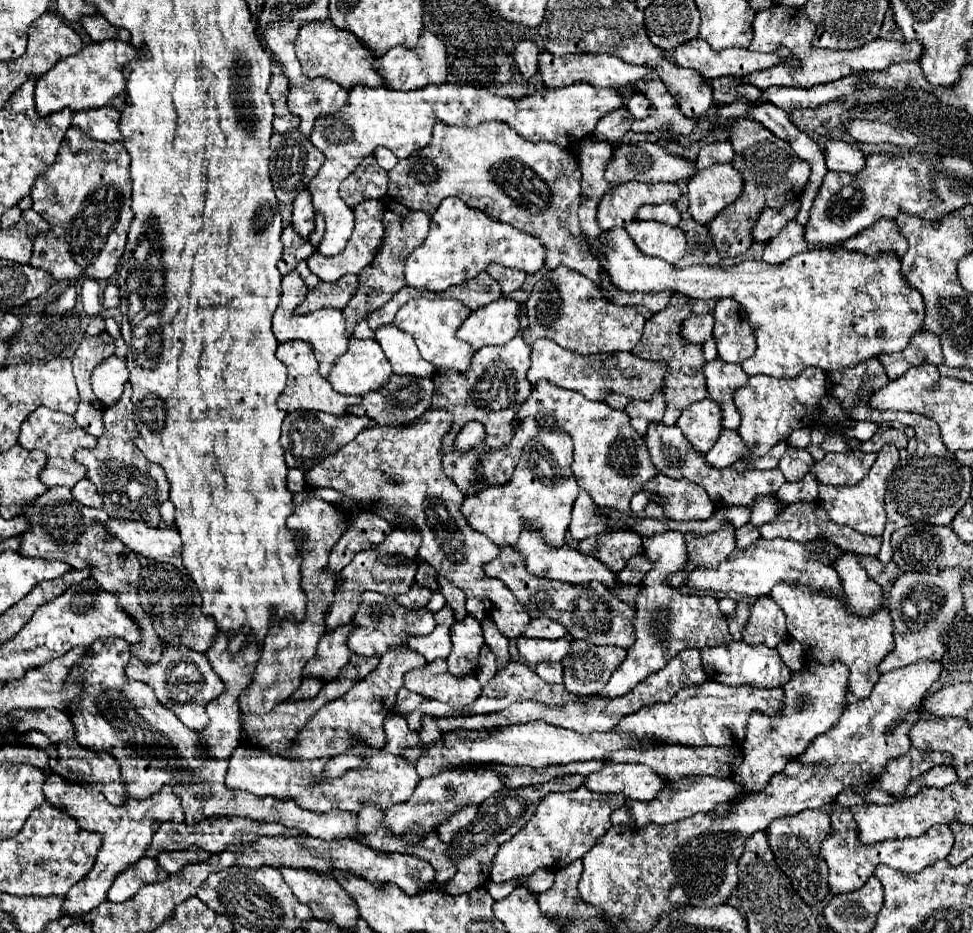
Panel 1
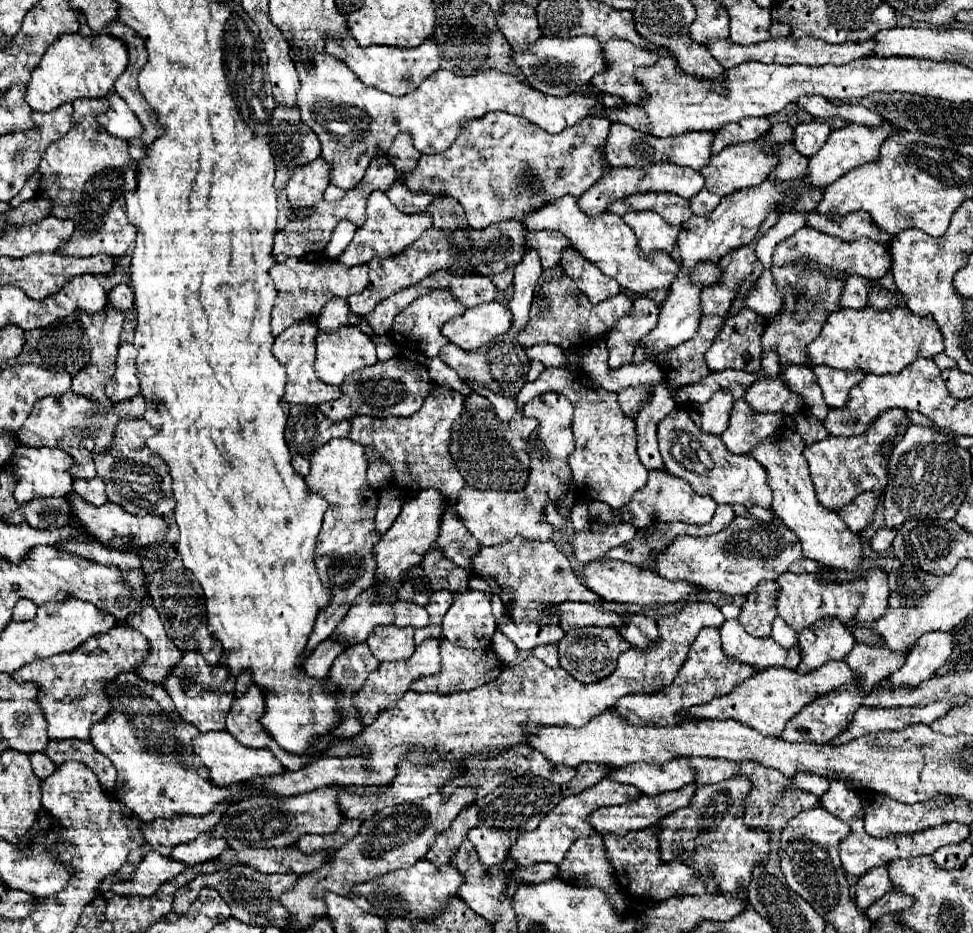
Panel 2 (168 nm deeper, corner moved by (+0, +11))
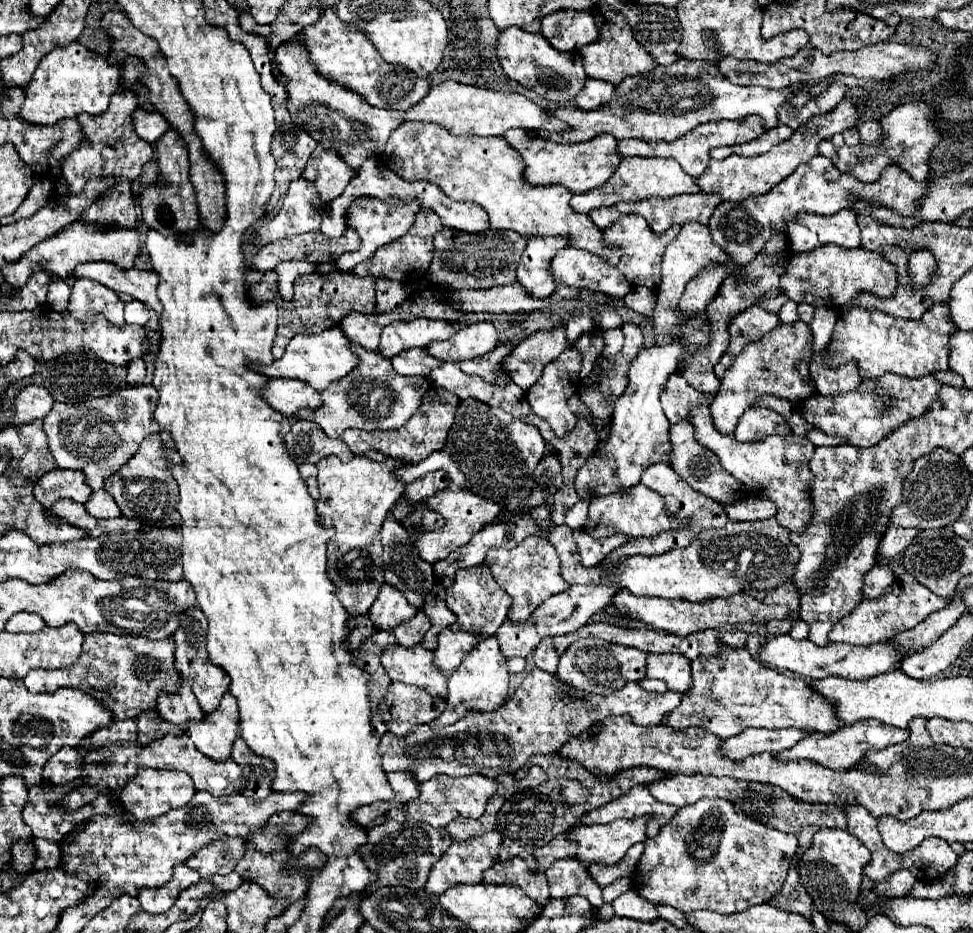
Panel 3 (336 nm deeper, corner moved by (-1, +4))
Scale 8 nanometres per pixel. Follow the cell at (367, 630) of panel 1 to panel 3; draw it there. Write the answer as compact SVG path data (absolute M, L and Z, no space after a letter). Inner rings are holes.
M392 643L382 651L380 663L392 681L418 685L430 695L446 699L446 679L438 669L434 669L432 651L422 645L404 647Z

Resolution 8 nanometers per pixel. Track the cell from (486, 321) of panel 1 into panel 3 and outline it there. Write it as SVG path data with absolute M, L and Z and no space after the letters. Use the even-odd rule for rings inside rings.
M480 321L468 327L462 327L446 341L430 343L430 355L442 361L464 361L476 359L490 353L498 345L498 331L492 321Z

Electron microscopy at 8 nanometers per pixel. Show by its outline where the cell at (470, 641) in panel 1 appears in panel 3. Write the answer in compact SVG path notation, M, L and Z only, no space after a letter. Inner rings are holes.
M478 565L478 567L470 567L470 569L460 569L456 573L452 587L446 591L446 603L458 617L456 623L452 623L448 629L474 633L474 635L478 635L480 641L484 641L486 637L492 637L496 633L496 629L502 625L502 621L506 619L506 613L510 607L510 597L498 587L498 583L490 575L488 567Z

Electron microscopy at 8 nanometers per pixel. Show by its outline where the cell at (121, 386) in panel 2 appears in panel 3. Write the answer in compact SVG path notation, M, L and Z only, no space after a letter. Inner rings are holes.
M132 359L132 361L126 365L126 369L128 369L128 373L126 373L126 383L128 383L130 387L142 385L142 381L144 381L144 377L146 377L146 365L144 365L144 361L142 361L142 359Z

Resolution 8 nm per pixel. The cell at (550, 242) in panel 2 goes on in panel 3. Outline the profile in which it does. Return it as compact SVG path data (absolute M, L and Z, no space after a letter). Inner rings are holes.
M564 247L554 255L550 273L556 285L584 287L614 297L624 297L632 287L624 275L616 267L608 267L602 257L572 247Z

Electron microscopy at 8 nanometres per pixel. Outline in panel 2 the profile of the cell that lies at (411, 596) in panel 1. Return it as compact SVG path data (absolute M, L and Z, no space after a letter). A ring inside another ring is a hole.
M393 602L393 610L395 610L395 626L405 628L405 626L413 626L413 628L423 628L429 622L429 614L423 606L417 606L413 602Z

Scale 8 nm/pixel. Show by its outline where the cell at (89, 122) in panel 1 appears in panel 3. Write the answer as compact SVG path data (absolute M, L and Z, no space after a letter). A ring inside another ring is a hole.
M136 109L132 113L132 125L134 125L136 135L140 139L148 141L148 143L154 143L156 139L160 139L160 135L168 127L166 119L158 111L156 113L146 113L146 111L140 111L140 109Z

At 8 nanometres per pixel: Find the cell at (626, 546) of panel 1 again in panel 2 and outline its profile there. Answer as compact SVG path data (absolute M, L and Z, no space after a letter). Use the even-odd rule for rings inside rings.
M593 522L589 528L585 528L581 532L575 532L573 554L579 562L587 564L591 560L601 558L611 548L629 542L635 536L635 532L637 532L637 528L633 524L605 526L605 524L595 524Z

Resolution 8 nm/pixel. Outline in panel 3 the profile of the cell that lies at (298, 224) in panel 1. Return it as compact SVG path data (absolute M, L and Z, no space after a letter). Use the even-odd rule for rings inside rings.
M318 145L302 177L314 183L320 201L328 203L344 191L344 187L354 177L354 171L350 171L350 167L346 167L346 163L342 163L334 151L322 151L322 145Z

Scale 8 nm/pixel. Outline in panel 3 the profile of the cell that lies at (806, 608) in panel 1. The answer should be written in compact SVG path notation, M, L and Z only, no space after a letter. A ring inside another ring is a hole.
M876 565L864 575L864 587L862 587L862 597L864 599L878 599L886 595L886 591L894 583L894 573L886 565Z

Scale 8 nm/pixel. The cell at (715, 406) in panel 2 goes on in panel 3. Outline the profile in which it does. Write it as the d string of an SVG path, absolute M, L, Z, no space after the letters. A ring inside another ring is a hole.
M796 321L794 325L776 327L770 335L766 335L766 339L760 339L760 341L746 345L740 351L740 355L734 359L730 371L722 377L720 391L710 405L710 415L712 415L716 431L730 435L738 423L738 417L748 407L752 407L752 401L758 395L772 393L772 395L784 397L792 403L810 397L814 393L814 389L804 385L802 377L798 375L798 371L794 367L798 359L810 357L810 343L812 343L810 327L802 321Z

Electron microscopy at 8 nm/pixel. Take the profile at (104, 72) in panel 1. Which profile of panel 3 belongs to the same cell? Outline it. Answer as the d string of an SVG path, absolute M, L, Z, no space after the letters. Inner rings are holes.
M74 41L66 47L56 47L42 59L34 79L26 87L26 101L20 109L24 121L34 125L54 125L60 119L80 113L100 115L106 111L110 97L120 89L120 67Z

